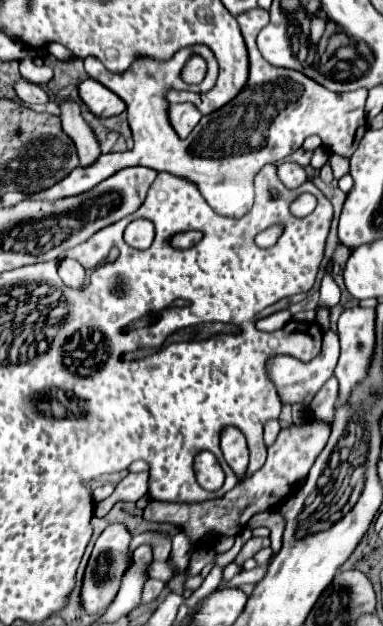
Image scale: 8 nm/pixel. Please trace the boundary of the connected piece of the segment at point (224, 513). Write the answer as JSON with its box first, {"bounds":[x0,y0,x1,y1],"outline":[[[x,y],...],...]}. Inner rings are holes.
{"bounds":[143,416,331,546],"outline":[[[307,416],[307,420],[299,426],[291,424],[289,428],[283,428],[277,440],[267,450],[269,452],[267,462],[255,474],[245,476],[247,464],[249,464],[249,450],[245,444],[245,436],[241,436],[237,428],[229,426],[225,428],[225,432],[221,432],[221,450],[223,450],[225,462],[231,466],[233,472],[237,472],[239,484],[233,490],[229,490],[223,498],[207,500],[203,504],[201,502],[199,504],[169,504],[169,502],[151,500],[143,510],[143,518],[149,522],[165,522],[165,524],[179,526],[187,534],[193,546],[203,544],[205,538],[207,542],[213,542],[221,536],[237,536],[255,514],[277,508],[285,498],[289,498],[297,490],[299,482],[309,474],[313,460],[325,448],[329,440],[329,432],[331,432],[331,426],[313,416]]]}

